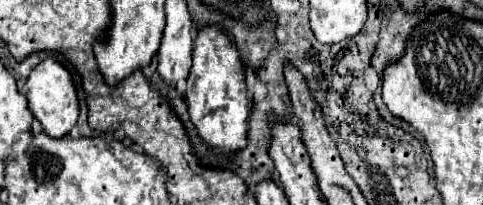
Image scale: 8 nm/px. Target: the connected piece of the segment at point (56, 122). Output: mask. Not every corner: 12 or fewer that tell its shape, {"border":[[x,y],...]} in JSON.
{"border":[[40,62],[20,94],[48,136],[76,126],[78,96],[70,72]]}

